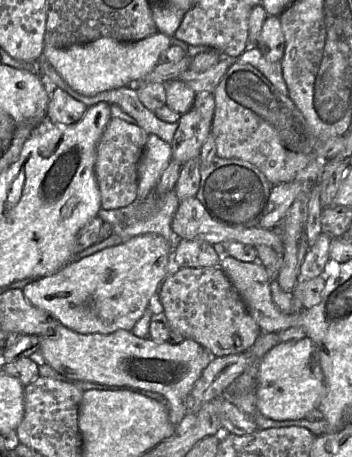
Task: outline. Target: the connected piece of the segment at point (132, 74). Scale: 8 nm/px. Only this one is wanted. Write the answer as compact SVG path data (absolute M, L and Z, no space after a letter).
M157 32L136 42L121 42L104 37L91 43L55 48L46 45L43 57L76 92L85 96L128 86L143 78L159 63L160 55L171 45L171 37Z

